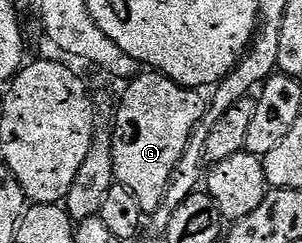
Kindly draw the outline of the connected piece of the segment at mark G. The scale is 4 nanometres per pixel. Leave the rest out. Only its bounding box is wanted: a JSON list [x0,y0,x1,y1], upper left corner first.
[110,72,207,216]

